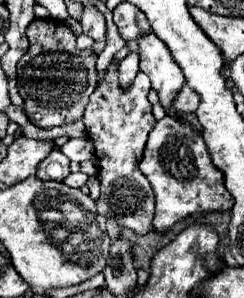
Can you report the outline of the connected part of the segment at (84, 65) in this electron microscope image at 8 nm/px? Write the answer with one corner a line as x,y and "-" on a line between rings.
35,18
27,28
27,38
29,52
21,60
21,96
25,100
25,114
39,128
81,120
89,96
97,86
97,70
91,50
77,50
71,28
55,18

